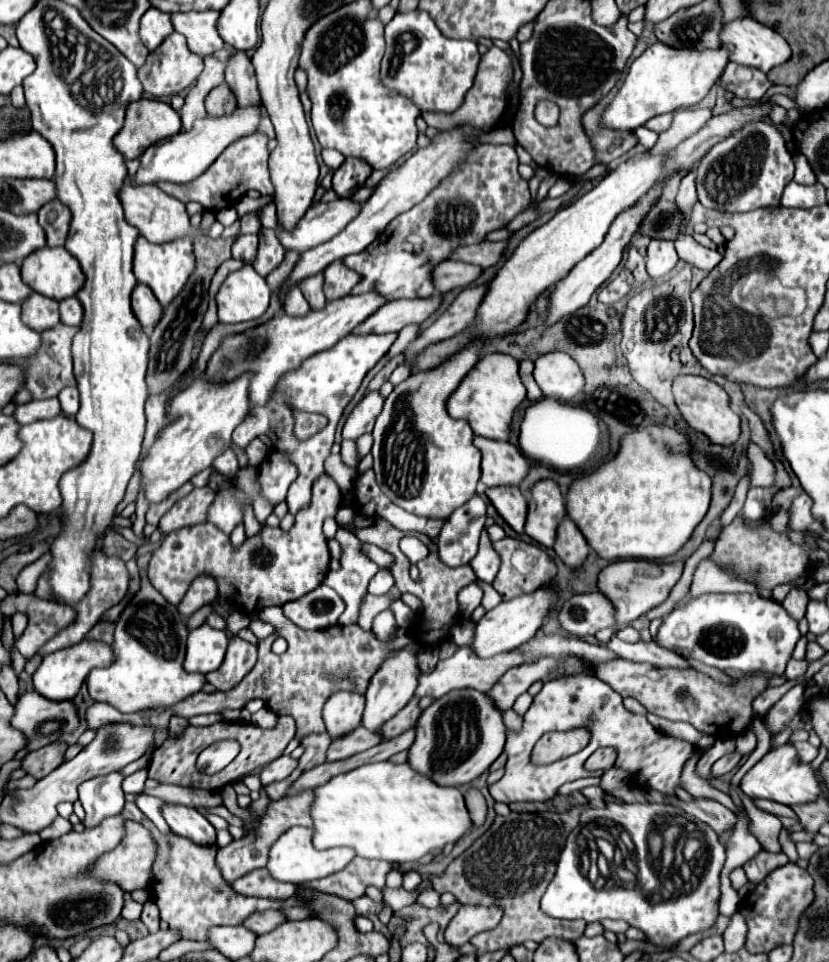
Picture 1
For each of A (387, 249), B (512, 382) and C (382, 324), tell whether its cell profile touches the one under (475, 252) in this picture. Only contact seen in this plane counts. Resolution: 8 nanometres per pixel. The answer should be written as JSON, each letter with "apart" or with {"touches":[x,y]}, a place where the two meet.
{"A":{"touches":[466,245]},"B":"apart","C":"apart"}

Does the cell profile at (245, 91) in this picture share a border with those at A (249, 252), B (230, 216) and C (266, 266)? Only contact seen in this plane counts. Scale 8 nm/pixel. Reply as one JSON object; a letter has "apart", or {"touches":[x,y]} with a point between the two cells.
{"A":"apart","B":"apart","C":"apart"}

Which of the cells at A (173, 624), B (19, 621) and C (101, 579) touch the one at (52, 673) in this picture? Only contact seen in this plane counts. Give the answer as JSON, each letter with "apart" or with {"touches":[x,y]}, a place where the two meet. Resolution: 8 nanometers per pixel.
{"A":{"touches":[103,667]},"B":"apart","C":{"touches":[65,647]}}

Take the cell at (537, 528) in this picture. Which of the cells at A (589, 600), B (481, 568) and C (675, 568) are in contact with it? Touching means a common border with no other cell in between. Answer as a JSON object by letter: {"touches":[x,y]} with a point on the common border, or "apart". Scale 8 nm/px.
{"A":"apart","B":"apart","C":"apart"}

